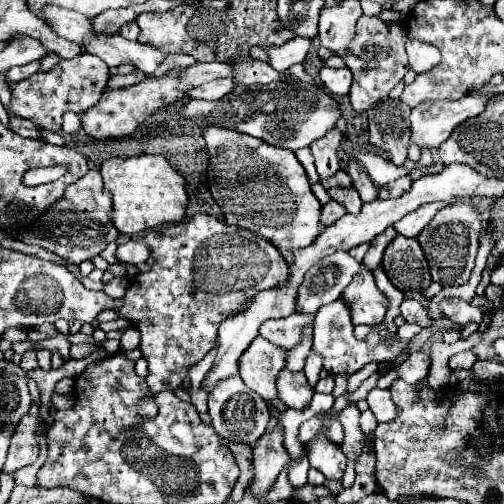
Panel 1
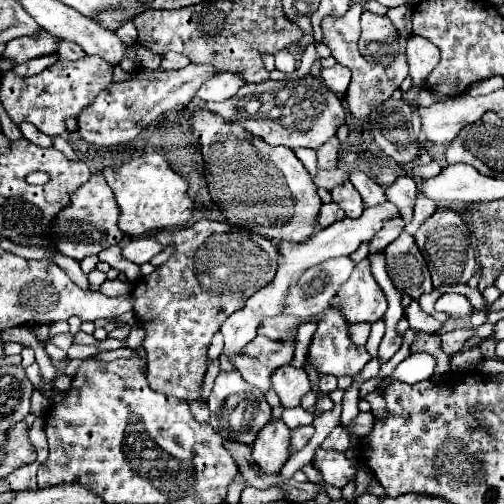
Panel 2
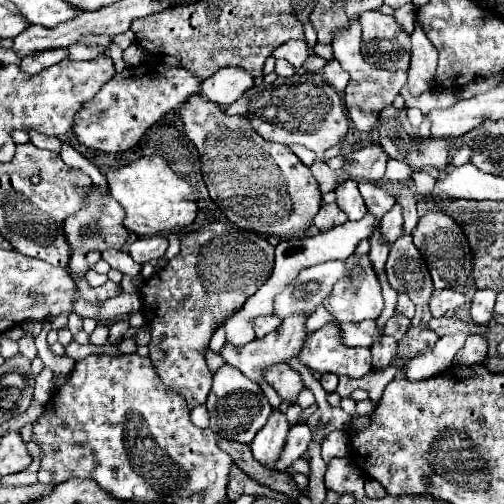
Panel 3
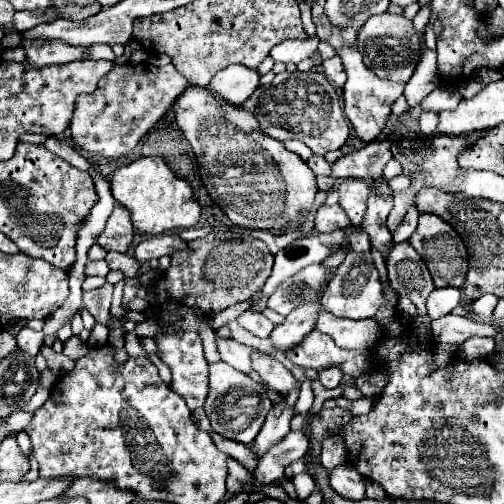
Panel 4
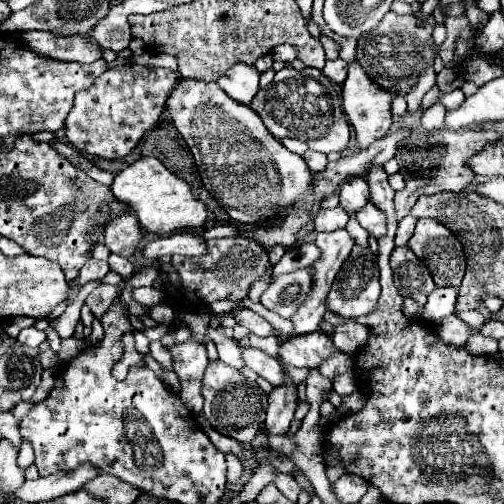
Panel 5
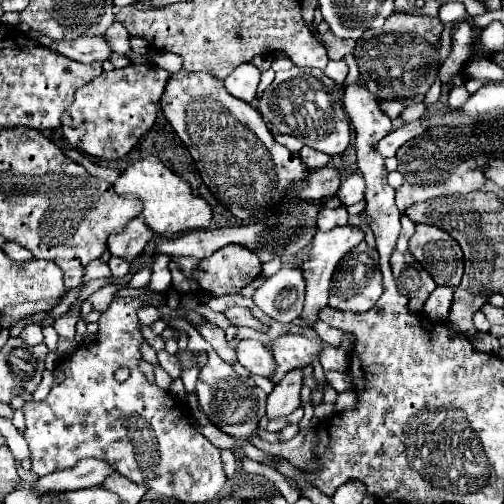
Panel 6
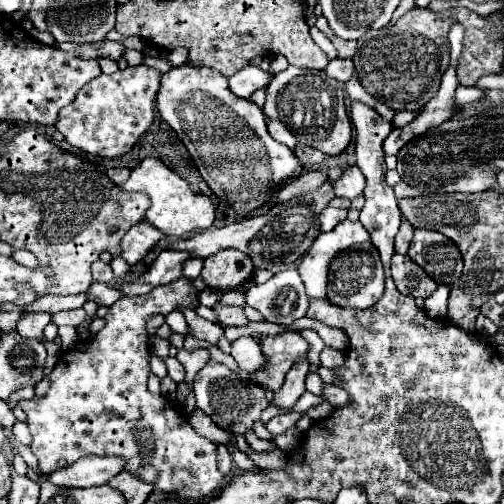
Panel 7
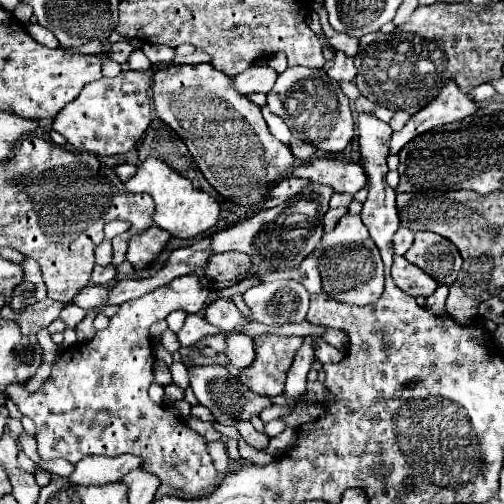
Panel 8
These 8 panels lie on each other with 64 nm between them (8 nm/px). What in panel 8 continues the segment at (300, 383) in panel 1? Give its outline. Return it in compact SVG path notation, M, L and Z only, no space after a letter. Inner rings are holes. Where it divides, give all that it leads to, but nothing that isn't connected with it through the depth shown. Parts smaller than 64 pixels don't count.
M238 332L226 336L226 350L224 350L224 354L230 360L230 364L234 364L236 368L244 370L254 360L252 338L246 336L246 334L238 334Z

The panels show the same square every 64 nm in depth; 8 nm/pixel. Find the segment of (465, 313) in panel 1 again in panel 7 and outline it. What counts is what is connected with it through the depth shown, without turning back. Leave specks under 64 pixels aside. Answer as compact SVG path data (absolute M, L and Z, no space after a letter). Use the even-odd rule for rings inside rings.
M438 286L436 292L432 292L430 298L426 298L426 304L424 304L424 310L430 318L444 318L448 309L448 296L450 296L450 290L446 286Z

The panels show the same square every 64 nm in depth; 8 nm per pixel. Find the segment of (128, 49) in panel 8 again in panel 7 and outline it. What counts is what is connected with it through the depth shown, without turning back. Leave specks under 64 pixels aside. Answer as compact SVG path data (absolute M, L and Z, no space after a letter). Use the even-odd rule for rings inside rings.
M104 39L100 42L100 54L106 56L106 58L112 58L112 60L120 60L124 56L126 48L116 41L110 41Z

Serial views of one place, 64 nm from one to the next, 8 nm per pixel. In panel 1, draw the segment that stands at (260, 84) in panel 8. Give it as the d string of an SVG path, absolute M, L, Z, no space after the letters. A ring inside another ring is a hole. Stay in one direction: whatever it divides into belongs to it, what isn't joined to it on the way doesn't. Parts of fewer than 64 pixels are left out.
M218 78L212 82L206 82L198 88L192 88L192 92L188 92L188 98L200 98L200 100L220 100L226 94L230 94L234 90L236 82L232 78Z

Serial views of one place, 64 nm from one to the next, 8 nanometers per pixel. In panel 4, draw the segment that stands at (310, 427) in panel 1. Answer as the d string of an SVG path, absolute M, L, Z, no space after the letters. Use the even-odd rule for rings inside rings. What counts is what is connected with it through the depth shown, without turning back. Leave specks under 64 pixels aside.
M290 432L284 440L272 446L268 454L258 460L256 472L252 474L252 486L266 486L284 476L284 466L302 458L308 452L308 438L298 432Z

